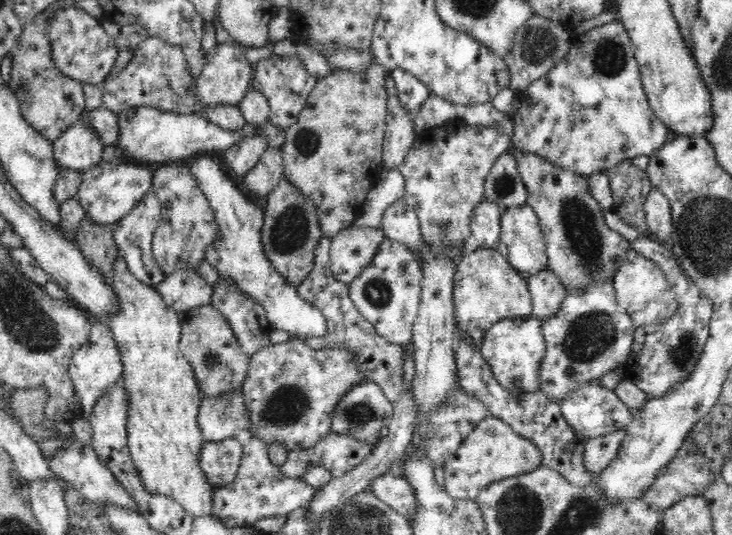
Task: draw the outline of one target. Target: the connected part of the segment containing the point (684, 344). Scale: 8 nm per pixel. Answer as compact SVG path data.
M649 236L638 237L630 241L630 244L632 249L653 260L665 272L678 301L678 310L672 318L667 318L662 324L637 327L632 343L632 354L625 369L624 377L638 389L648 396L662 397L676 384L686 380L698 366L698 360L702 356L709 335L713 302L704 296L696 283L682 270L678 259L674 258L667 244Z

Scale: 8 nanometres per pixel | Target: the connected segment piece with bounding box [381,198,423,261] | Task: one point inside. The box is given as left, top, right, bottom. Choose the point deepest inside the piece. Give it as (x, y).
(400, 223)

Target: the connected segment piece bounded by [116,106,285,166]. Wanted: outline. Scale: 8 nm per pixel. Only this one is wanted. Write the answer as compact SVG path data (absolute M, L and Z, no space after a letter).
M149 106L126 107L118 114L119 137L116 145L124 153L124 158L147 163L148 165L161 165L177 163L187 157L213 154L214 151L229 150L232 146L254 133L262 133L266 137L268 148L282 148L285 139L285 129L274 126L267 121L265 124L246 124L242 130L232 132L222 130L218 125L212 124L204 116L196 113L176 114L172 111L163 111Z

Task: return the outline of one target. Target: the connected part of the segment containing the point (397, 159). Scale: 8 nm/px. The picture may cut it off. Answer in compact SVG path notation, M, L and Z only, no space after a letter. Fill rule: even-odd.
M390 73L386 76L387 117L386 130L383 136L381 165L384 172L399 168L405 157L412 151L417 133L413 127L412 116L397 97L397 90Z

